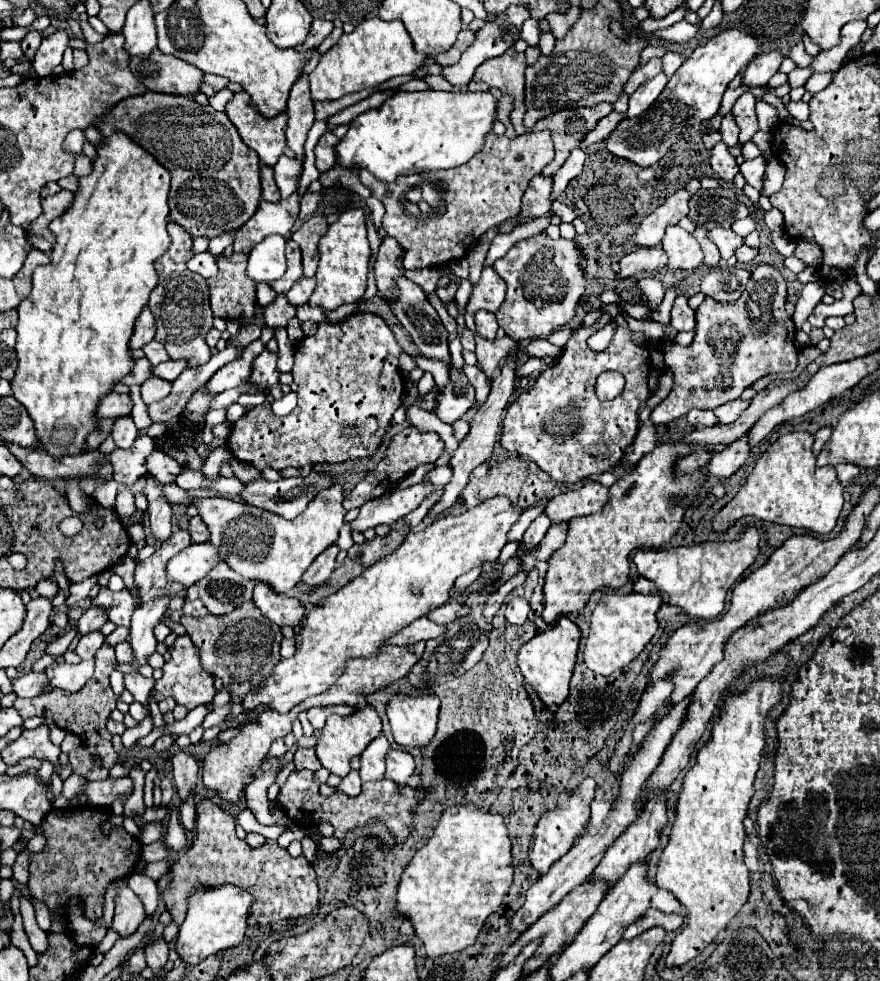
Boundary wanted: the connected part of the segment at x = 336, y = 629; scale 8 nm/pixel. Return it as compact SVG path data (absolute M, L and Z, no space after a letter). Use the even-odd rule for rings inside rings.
M492 497L490 501L484 501L482 505L468 509L462 515L446 515L444 519L428 525L424 531L408 533L404 543L392 555L368 567L362 575L358 575L348 585L332 593L328 599L324 599L306 615L306 619L302 621L294 637L296 655L292 659L282 659L274 667L274 673L264 681L264 685L258 691L252 691L244 699L244 709L250 711L256 705L264 703L264 705L270 705L272 709L278 709L280 713L288 713L294 705L302 703L304 699L312 695L320 695L326 689L330 689L340 677L340 673L344 671L346 659L376 655L378 649L384 645L384 639L398 633L402 627L410 625L414 619L424 617L430 609L448 601L448 591L454 585L456 577L480 565L482 561L496 561L502 547L506 545L506 535L510 527L518 521L518 517L520 517L520 509L514 509L506 497ZM414 589L418 589L420 595L414 595L412 593Z

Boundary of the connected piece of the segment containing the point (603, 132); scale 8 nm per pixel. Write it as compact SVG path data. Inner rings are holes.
M612 111L612 113L606 115L604 119L600 119L598 125L596 125L592 131L588 131L588 137L584 137L586 145L592 145L592 143L596 143L596 141L606 139L606 137L616 129L616 125L618 125L622 119L624 119L624 115L618 113L618 111Z

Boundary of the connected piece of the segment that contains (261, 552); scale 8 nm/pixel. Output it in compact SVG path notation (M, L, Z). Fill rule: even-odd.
M332 485L320 491L296 519L286 521L276 513L244 505L242 501L208 497L194 499L196 509L210 531L210 543L218 549L224 563L246 579L258 579L268 583L276 593L290 591L310 567L310 563L332 543L336 543L340 527L344 523L346 509L342 507L344 493L340 485Z

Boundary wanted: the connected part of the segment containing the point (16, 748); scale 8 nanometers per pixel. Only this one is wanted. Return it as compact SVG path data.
M40 725L36 729L22 729L22 735L10 743L4 751L2 751L2 759L6 765L14 765L18 763L22 757L38 757L38 759L50 759L56 767L56 771L60 773L62 779L68 779L72 775L72 767L60 767L58 765L58 755L60 755L60 747L56 747L50 739L48 739L48 725Z

